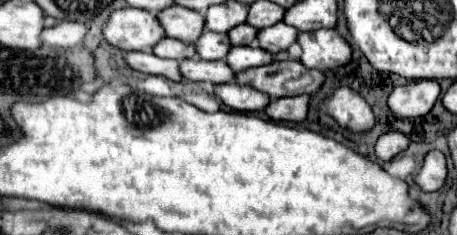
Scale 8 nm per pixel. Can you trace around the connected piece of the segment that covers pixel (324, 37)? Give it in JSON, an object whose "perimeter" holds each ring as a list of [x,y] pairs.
{"perimeter":[[[322,28],[314,32],[300,32],[298,44],[302,46],[300,62],[322,72],[350,62],[352,56],[348,42],[336,30]]]}

